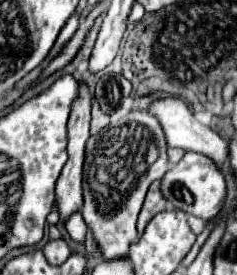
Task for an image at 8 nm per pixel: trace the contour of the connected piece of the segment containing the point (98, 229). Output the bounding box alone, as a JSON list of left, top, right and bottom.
[83,112,167,258]

